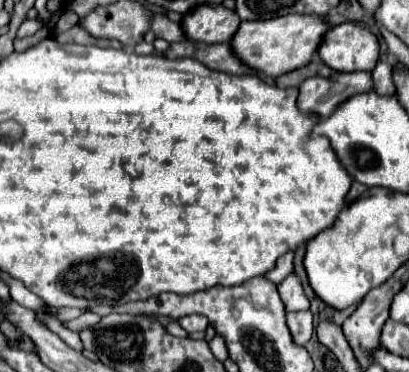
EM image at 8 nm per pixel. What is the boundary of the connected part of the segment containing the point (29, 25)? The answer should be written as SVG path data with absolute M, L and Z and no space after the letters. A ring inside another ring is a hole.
M27 20L21 24L21 28L17 30L17 38L25 38L25 36L31 36L35 34L37 30L43 28L43 20Z

